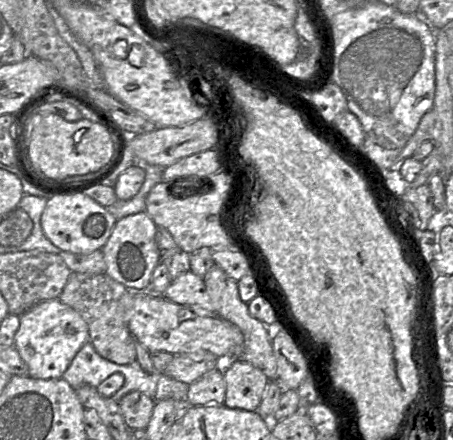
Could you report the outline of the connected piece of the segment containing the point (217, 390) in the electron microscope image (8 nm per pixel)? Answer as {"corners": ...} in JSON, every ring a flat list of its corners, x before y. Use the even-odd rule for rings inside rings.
{"corners":[[224,363,188,385,186,399,197,406,207,404,224,404,225,380]]}

